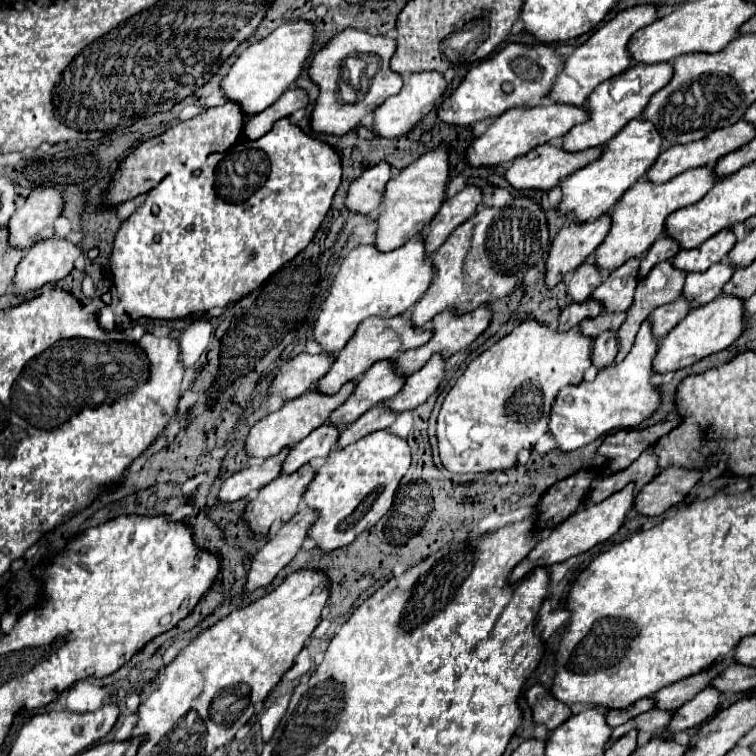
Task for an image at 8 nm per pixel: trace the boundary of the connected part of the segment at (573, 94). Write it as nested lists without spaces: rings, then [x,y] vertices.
[[[637,5],[631,9],[625,9],[621,13],[617,13],[611,21],[607,21],[603,27],[599,27],[587,43],[579,45],[571,57],[567,57],[567,63],[563,65],[561,73],[555,79],[555,85],[549,93],[549,99],[555,103],[573,103],[573,105],[583,105],[585,99],[595,91],[595,87],[603,81],[607,81],[609,77],[615,77],[623,71],[627,71],[633,63],[633,57],[629,53],[629,39],[633,37],[633,33],[649,23],[653,23],[655,19],[659,19],[659,7],[657,5]]]

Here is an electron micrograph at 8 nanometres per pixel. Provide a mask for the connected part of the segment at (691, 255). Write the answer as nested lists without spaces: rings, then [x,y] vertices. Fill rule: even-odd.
[[[723,229],[717,235],[713,235],[711,239],[707,239],[701,247],[695,249],[681,249],[675,259],[673,265],[681,271],[707,271],[711,265],[719,263],[725,255],[729,255],[729,251],[735,245],[735,235],[731,229]]]

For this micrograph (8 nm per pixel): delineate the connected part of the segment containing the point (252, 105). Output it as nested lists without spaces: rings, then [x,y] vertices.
[[[301,19],[281,25],[265,39],[249,45],[233,63],[229,75],[221,83],[227,99],[237,101],[249,117],[267,109],[283,95],[283,91],[289,89],[289,85],[295,83],[295,79],[299,77],[311,55],[311,49],[315,47],[317,35],[319,31],[315,23]]]

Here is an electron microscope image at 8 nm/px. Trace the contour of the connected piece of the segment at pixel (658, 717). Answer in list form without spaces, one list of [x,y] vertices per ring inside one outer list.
[[[655,709],[645,711],[645,713],[637,715],[637,717],[629,719],[625,725],[613,729],[613,737],[611,739],[615,741],[615,739],[619,739],[621,735],[625,735],[631,729],[639,729],[637,742],[638,747],[642,747],[649,743],[655,731],[663,731],[663,727],[667,727],[667,723],[669,723],[673,713],[675,711],[655,711]]]

